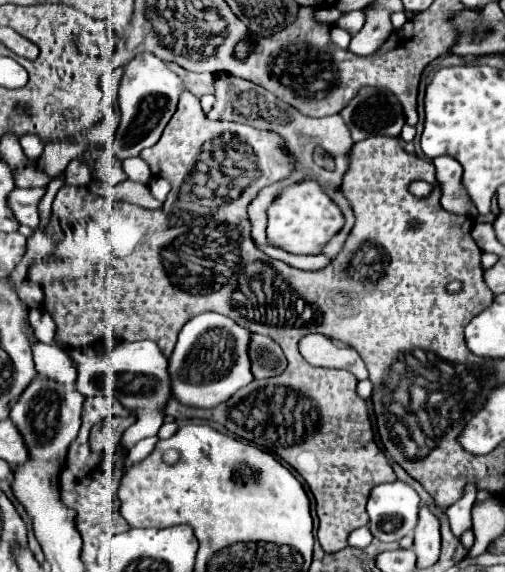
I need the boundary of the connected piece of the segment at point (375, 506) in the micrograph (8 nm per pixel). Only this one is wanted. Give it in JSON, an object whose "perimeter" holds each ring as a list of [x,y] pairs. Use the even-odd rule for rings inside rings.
{"perimeter":[[[401,480],[393,484],[379,484],[371,490],[367,502],[371,534],[381,542],[395,542],[413,532],[417,524],[419,496]]]}

